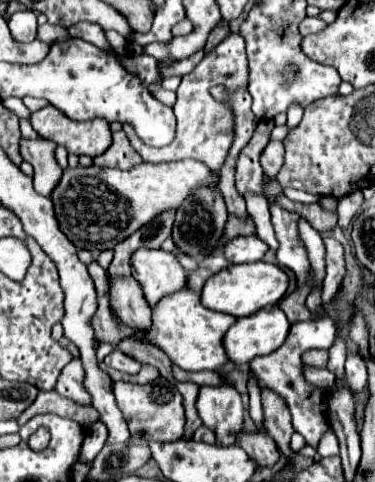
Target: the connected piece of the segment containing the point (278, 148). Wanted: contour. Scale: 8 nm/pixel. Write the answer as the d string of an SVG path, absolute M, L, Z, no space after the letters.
M278 140L268 142L268 146L264 148L264 152L260 156L260 164L262 164L264 172L268 176L276 178L276 174L282 168L282 162L284 162L284 146L282 146L282 142L278 142Z

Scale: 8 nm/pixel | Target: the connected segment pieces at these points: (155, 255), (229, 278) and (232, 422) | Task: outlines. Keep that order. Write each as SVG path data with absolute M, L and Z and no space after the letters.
M136 250L136 254L132 254L132 278L140 282L140 288L152 308L162 296L186 286L184 268L172 252L164 250Z
M268 262L232 264L214 274L212 278L208 278L208 282L202 288L202 304L210 310L240 318L240 316L250 316L268 304L276 304L284 296L286 288L288 288L288 276L276 264Z
M234 386L200 387L196 408L204 426L208 426L216 434L216 442L220 446L236 444L236 436L240 432L244 432L244 406L242 406L242 398Z

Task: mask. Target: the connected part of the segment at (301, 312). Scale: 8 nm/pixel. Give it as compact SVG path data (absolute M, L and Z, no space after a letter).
M308 286L308 288L302 288L302 290L294 290L294 292L280 304L280 308L284 310L284 314L288 316L290 322L312 318L310 312L308 312L306 306L304 306L304 300L306 300L308 292L310 292L310 286Z

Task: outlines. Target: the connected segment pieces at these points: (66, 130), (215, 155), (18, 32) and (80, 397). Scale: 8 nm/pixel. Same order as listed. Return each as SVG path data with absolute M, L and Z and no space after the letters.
M46 106L38 112L30 114L32 128L42 136L48 138L68 150L68 154L76 156L100 156L112 144L112 134L108 122L102 118L94 118L88 122L76 122L66 118L54 106Z
M232 32L210 54L206 54L190 74L182 78L182 84L178 88L178 100L174 104L174 114L178 124L176 124L176 138L172 140L172 144L160 150L152 150L152 146L144 146L144 142L136 138L136 132L132 126L128 126L128 122L122 128L144 162L172 162L172 160L176 162L176 160L192 158L192 160L204 162L210 170L220 170L228 154L228 148L232 144L234 116L226 104L216 102L212 98L210 88L216 84L226 84L228 88L234 90L238 84L246 84L246 82L248 82L248 62L246 62L246 50L244 50L244 38Z
M22 10L10 16L10 32L18 42L32 42L36 38L36 14Z
M74 358L60 374L56 392L64 398L74 400L82 406L92 406L92 396L88 396L88 390L84 390L84 368L78 358Z

